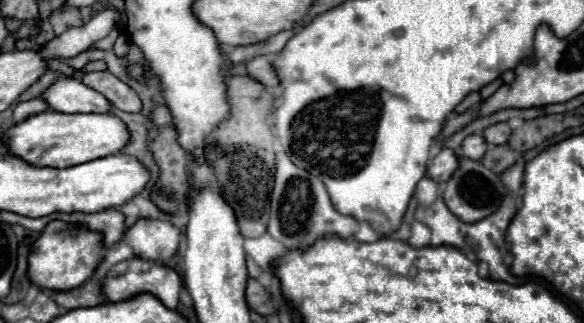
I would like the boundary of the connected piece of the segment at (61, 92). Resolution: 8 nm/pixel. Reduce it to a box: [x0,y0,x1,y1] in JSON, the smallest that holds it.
[41,75,113,113]

